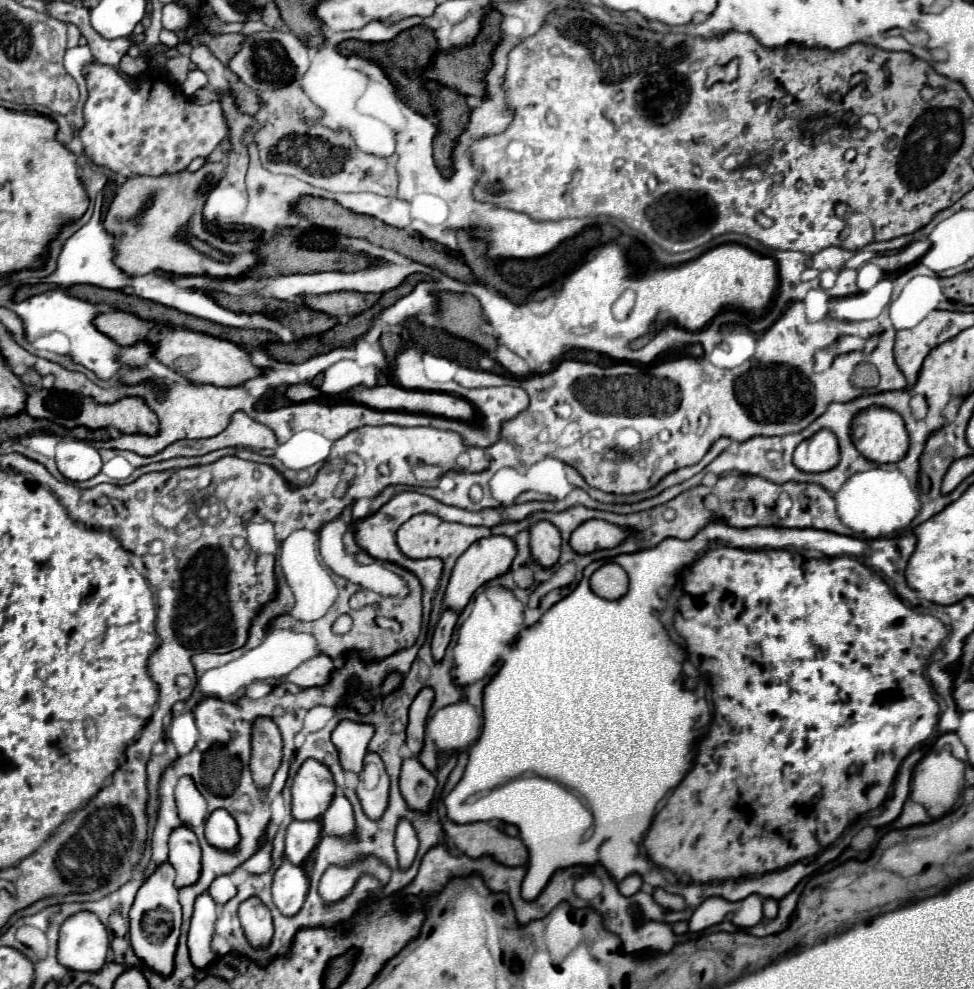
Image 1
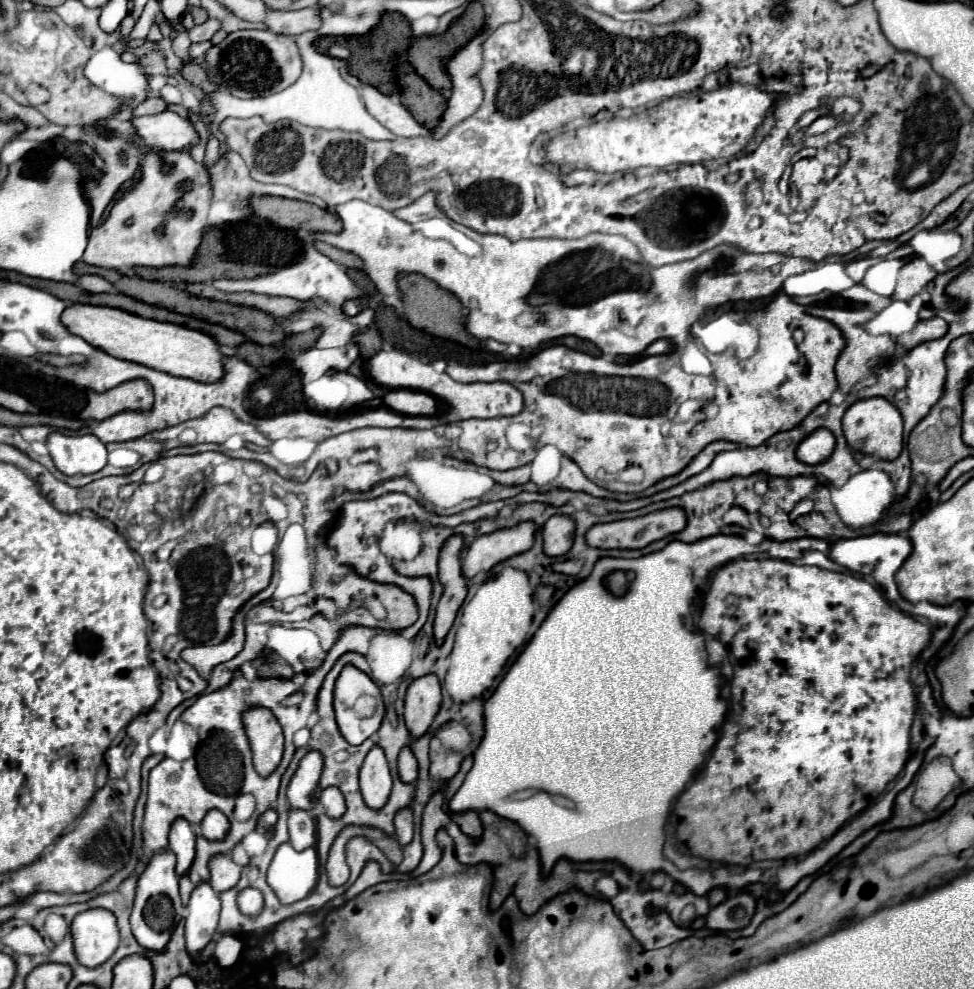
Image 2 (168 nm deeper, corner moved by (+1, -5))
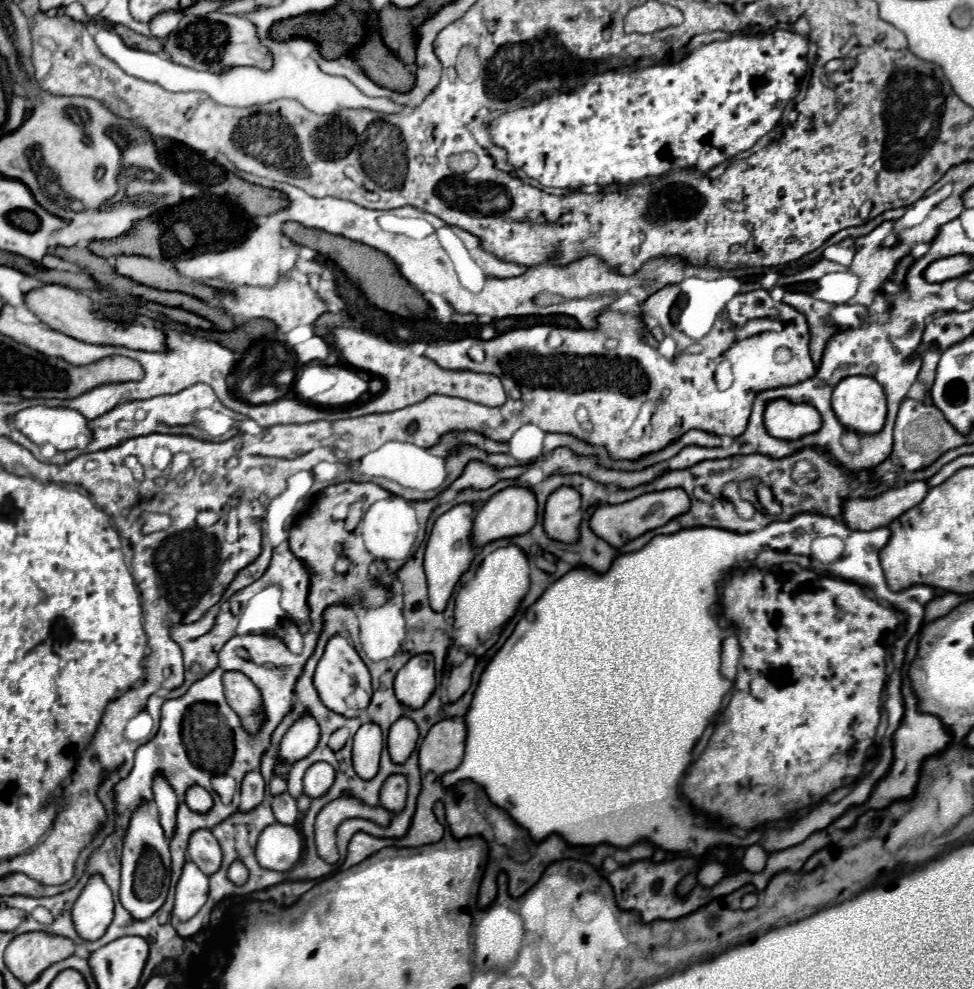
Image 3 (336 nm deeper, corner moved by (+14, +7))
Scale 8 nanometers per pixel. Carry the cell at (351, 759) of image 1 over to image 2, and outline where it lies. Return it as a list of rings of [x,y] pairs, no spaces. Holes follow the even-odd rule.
[[[347,665],[335,683],[335,717],[345,741],[349,741],[349,745],[361,745],[379,729],[383,715],[385,707],[379,687],[363,671]]]

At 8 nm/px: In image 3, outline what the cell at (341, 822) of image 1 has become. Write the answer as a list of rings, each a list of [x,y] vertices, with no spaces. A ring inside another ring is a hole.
[[[318,761],[310,765],[304,773],[304,793],[312,799],[324,795],[334,781],[334,767],[330,763]]]

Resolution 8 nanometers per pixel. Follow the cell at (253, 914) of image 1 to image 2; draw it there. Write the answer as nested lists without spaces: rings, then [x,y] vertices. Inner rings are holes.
[[[251,887],[243,889],[237,897],[237,907],[247,917],[257,917],[257,913],[261,913],[261,909],[263,909],[263,895],[257,889],[251,889]]]

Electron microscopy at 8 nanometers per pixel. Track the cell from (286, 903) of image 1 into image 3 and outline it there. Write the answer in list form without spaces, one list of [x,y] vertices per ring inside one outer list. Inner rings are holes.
[[[272,823],[268,825],[256,845],[256,859],[264,869],[288,871],[302,857],[302,835],[294,825]]]

